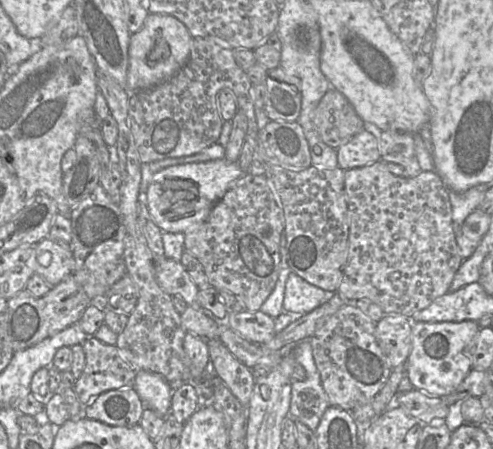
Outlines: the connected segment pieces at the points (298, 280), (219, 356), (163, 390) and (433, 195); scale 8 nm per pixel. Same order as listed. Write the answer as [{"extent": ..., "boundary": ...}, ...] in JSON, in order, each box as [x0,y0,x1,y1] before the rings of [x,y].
[{"extent":[283,272,328,314],"boundary":[[[291,272],[286,281],[283,309],[285,312],[308,314],[315,308],[328,302],[323,302],[325,293],[326,291],[323,289],[308,283],[294,272]]]},{"extent":[207,339,255,407],"boundary":[[[220,339],[207,342],[210,356],[210,370],[246,407],[253,392],[255,378],[252,369],[239,361]]]},{"extent":[133,370,173,417],"boundary":[[[140,370],[136,374],[133,389],[143,403],[143,410],[151,409],[162,417],[170,414],[173,389],[162,375]]]},{"extent":[336,159,463,319],"boundary":[[[379,159],[373,164],[345,170],[344,190],[349,222],[348,255],[346,264],[343,268],[342,281],[336,291],[344,300],[370,300],[381,308],[384,316],[397,314],[411,319],[416,312],[427,308],[436,298],[443,296],[449,291],[449,287],[463,258],[459,254],[459,247],[456,242],[456,235],[453,228],[449,190],[435,171],[422,170],[415,177],[405,178],[392,174],[388,170],[386,162]]]}]

